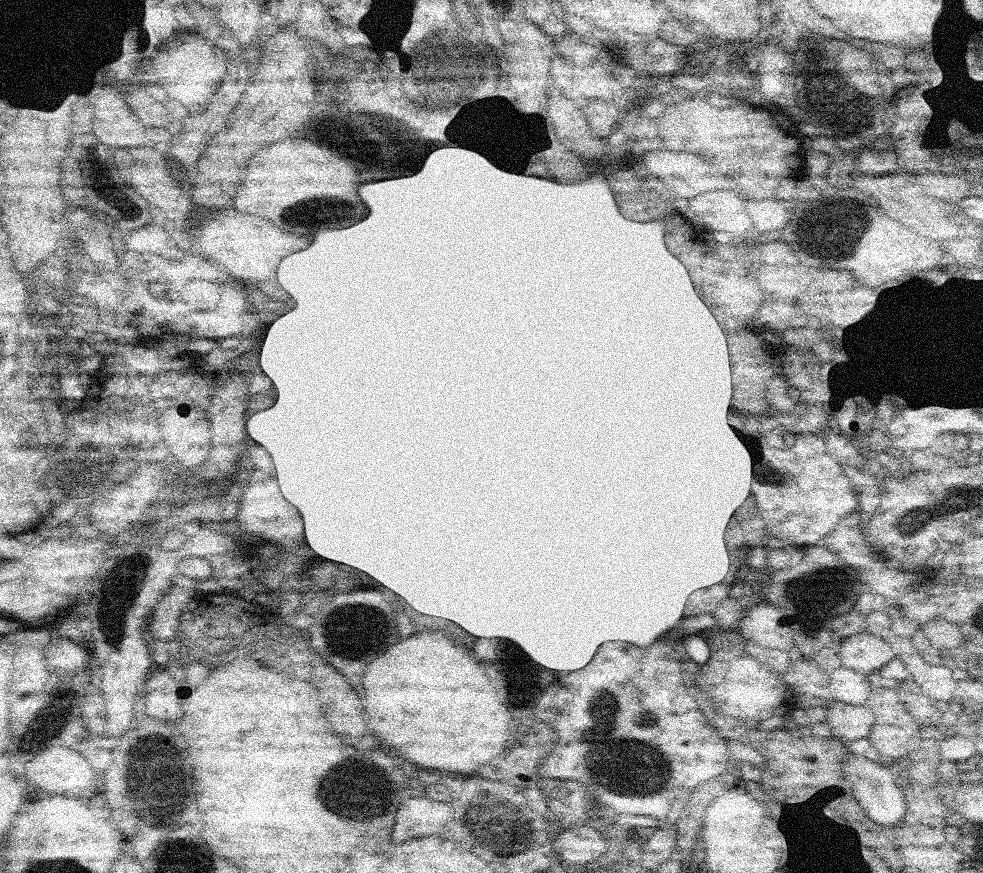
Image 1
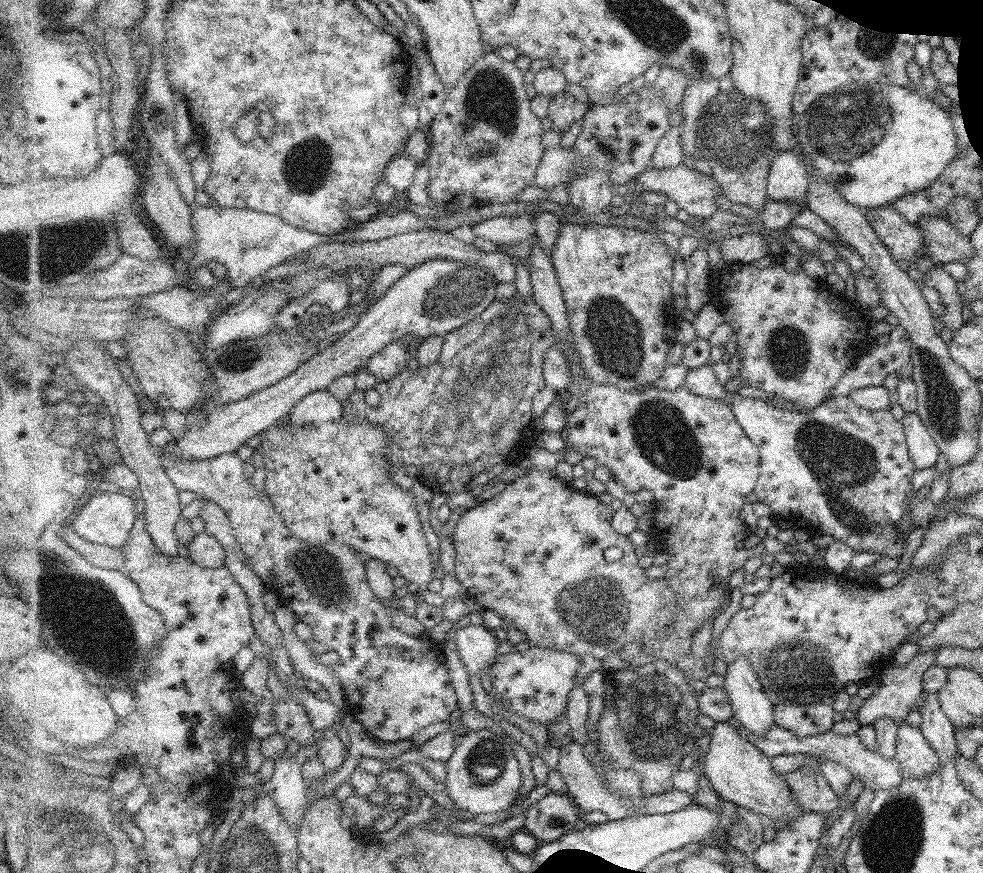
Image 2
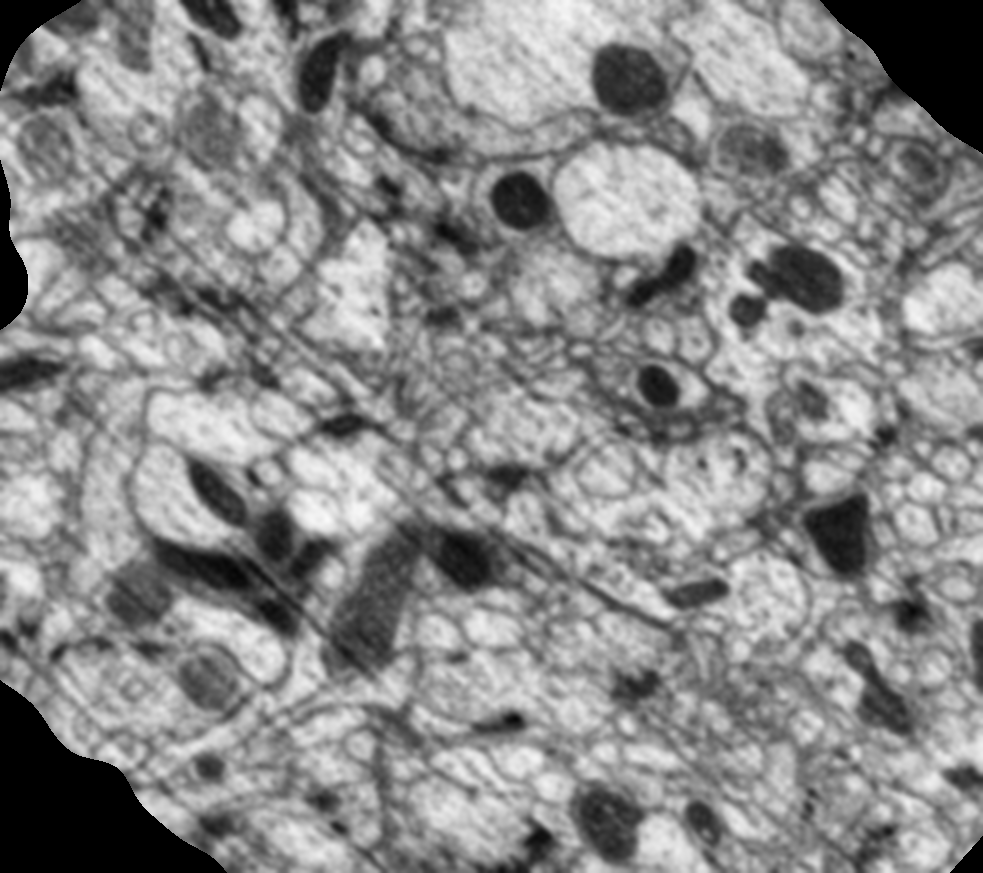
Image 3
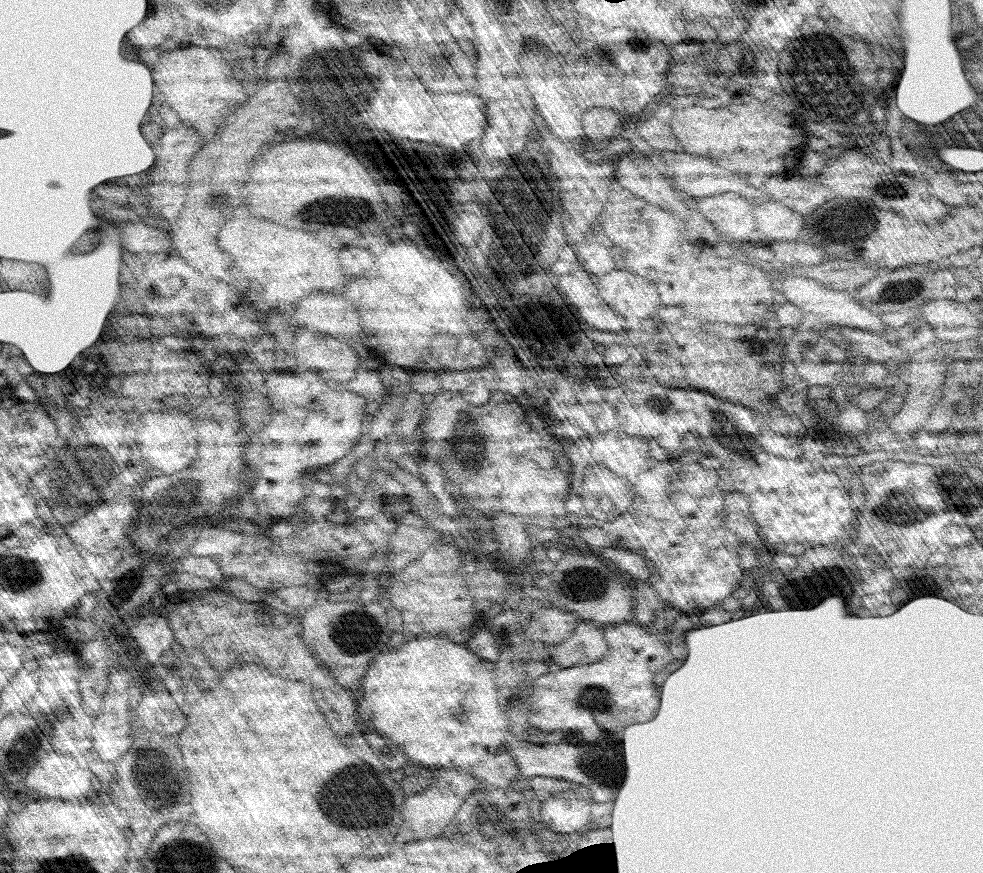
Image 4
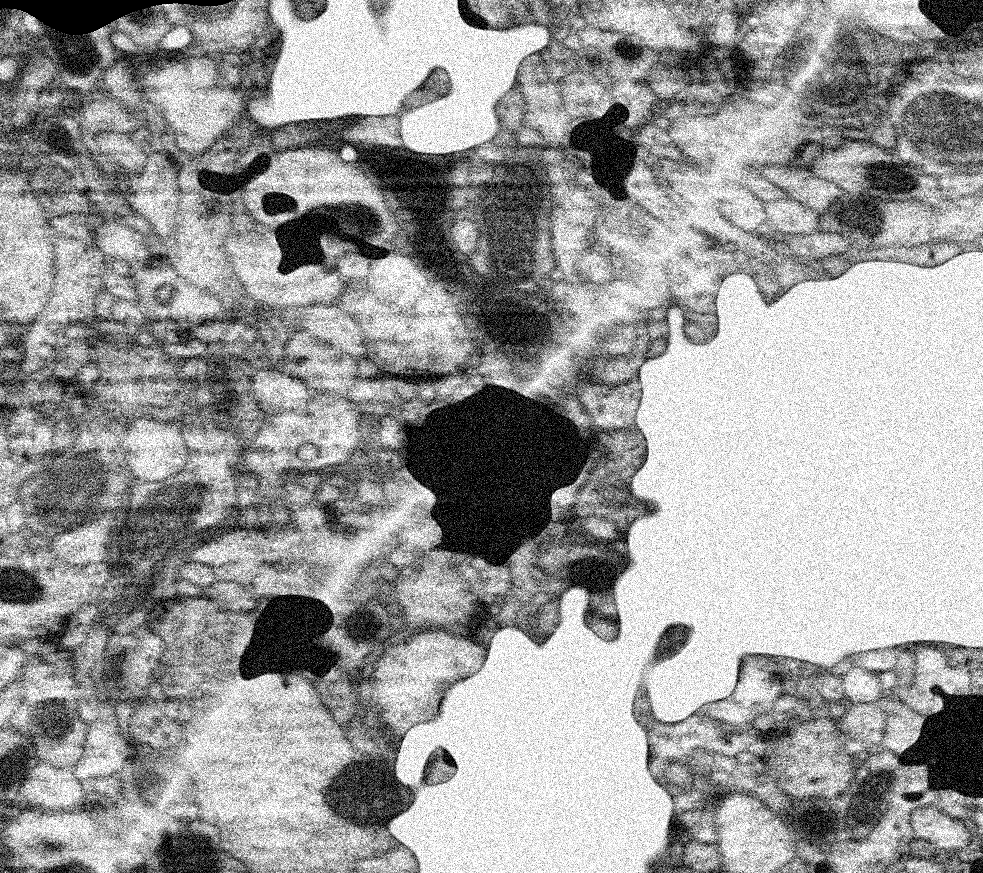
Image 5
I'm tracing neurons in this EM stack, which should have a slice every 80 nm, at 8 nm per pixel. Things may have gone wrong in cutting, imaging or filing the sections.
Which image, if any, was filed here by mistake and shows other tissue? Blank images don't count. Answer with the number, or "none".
2

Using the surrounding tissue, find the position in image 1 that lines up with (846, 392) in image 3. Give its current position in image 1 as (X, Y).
(727, 707)

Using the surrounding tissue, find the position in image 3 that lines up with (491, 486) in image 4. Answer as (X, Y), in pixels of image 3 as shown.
(523, 399)

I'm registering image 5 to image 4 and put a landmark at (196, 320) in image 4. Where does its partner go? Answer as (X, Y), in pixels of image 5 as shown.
(189, 328)

